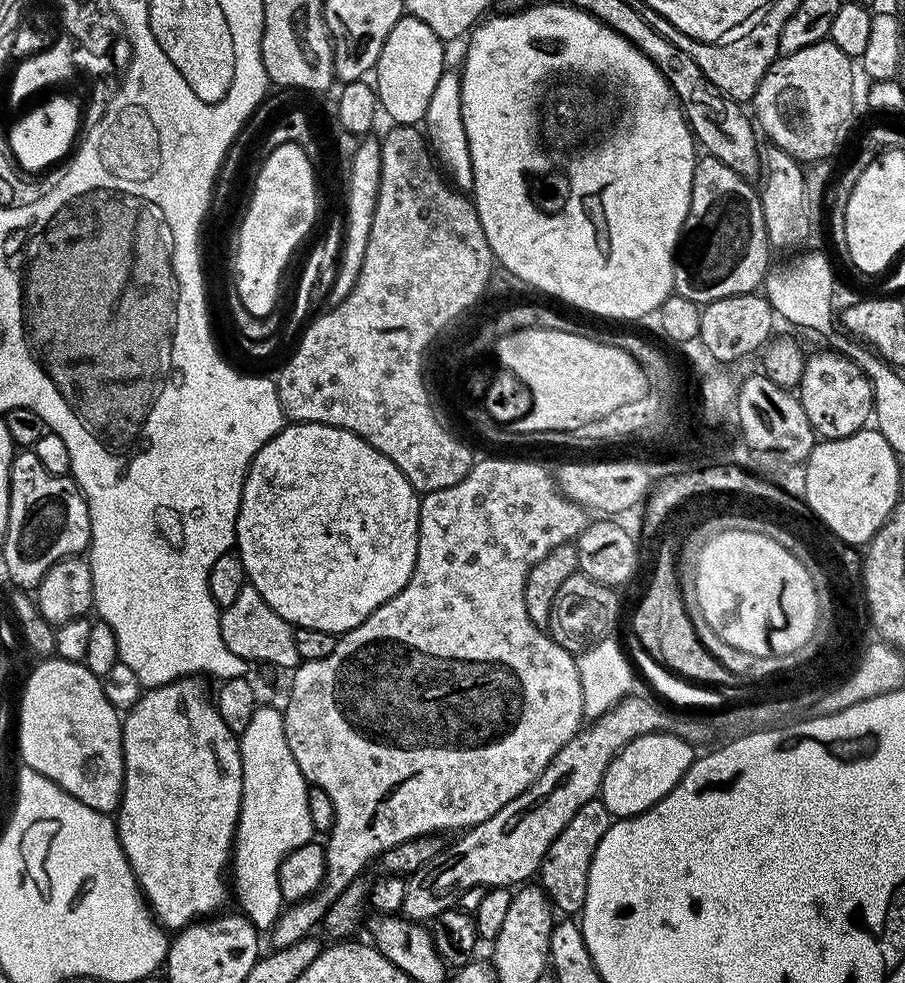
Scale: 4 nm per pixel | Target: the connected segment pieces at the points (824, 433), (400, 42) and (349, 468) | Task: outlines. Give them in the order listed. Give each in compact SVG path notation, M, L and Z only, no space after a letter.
M832 352L811 353L806 362L798 395L816 434L824 440L838 440L863 429L872 416L871 380L845 355L842 357Z
M409 14L397 22L394 30L390 30L390 38L386 38L374 69L374 87L379 107L383 115L385 112L392 119L393 125L416 126L423 121L438 78L442 77L446 67L444 48L445 41L440 40L434 30Z
M292 422L281 428L280 433L274 438L270 438L270 442L262 446L262 450L258 450L258 454L248 468L236 519L234 548L242 558L242 566L248 575L247 583L254 590L258 590L262 598L266 598L266 606L270 606L274 614L278 614L285 622L296 628L343 634L352 628L357 628L362 622L366 622L366 618L370 618L370 614L374 614L378 606L394 598L394 594L398 594L398 590L402 590L411 578L414 562L418 558L420 502L421 497L416 489L410 486L402 470L398 470L398 466L394 466L390 458L378 454L378 450L374 450L374 446L370 446L362 438L334 426Z

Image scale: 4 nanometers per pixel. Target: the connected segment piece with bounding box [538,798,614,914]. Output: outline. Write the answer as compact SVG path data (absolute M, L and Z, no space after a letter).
M597 798L586 802L586 806L582 806L582 810L578 810L578 814L570 818L570 822L566 822L562 834L558 834L554 842L550 842L550 850L546 850L540 863L538 884L544 889L557 913L576 914L583 909L590 882L592 859L598 850L598 842L602 842L606 830L610 830L612 823L614 817L611 810L604 805L603 800Z

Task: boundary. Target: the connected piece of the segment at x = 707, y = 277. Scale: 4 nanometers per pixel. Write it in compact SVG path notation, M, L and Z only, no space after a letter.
M707 154L701 155L694 166L688 217L684 219L680 242L676 245L676 259L672 262L674 292L699 306L714 302L718 298L756 292L770 271L768 252L770 253L770 245L759 191L718 158Z

